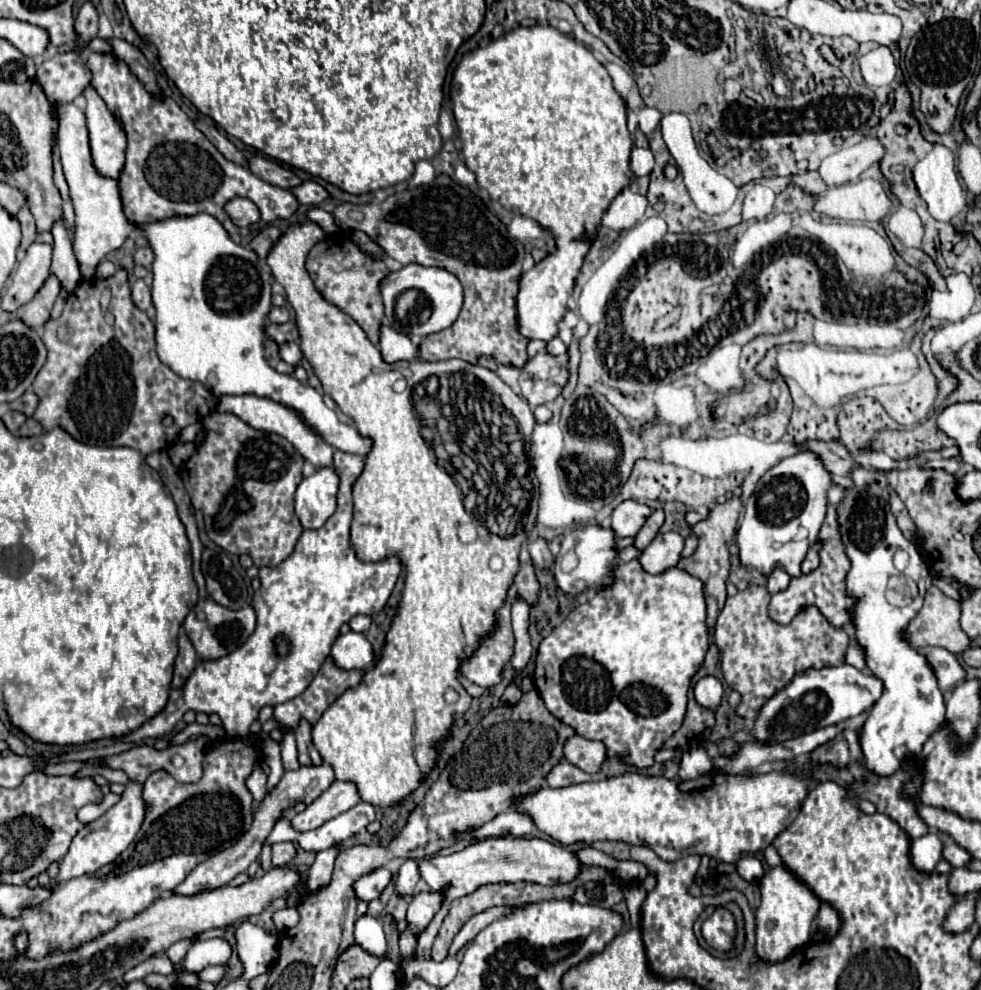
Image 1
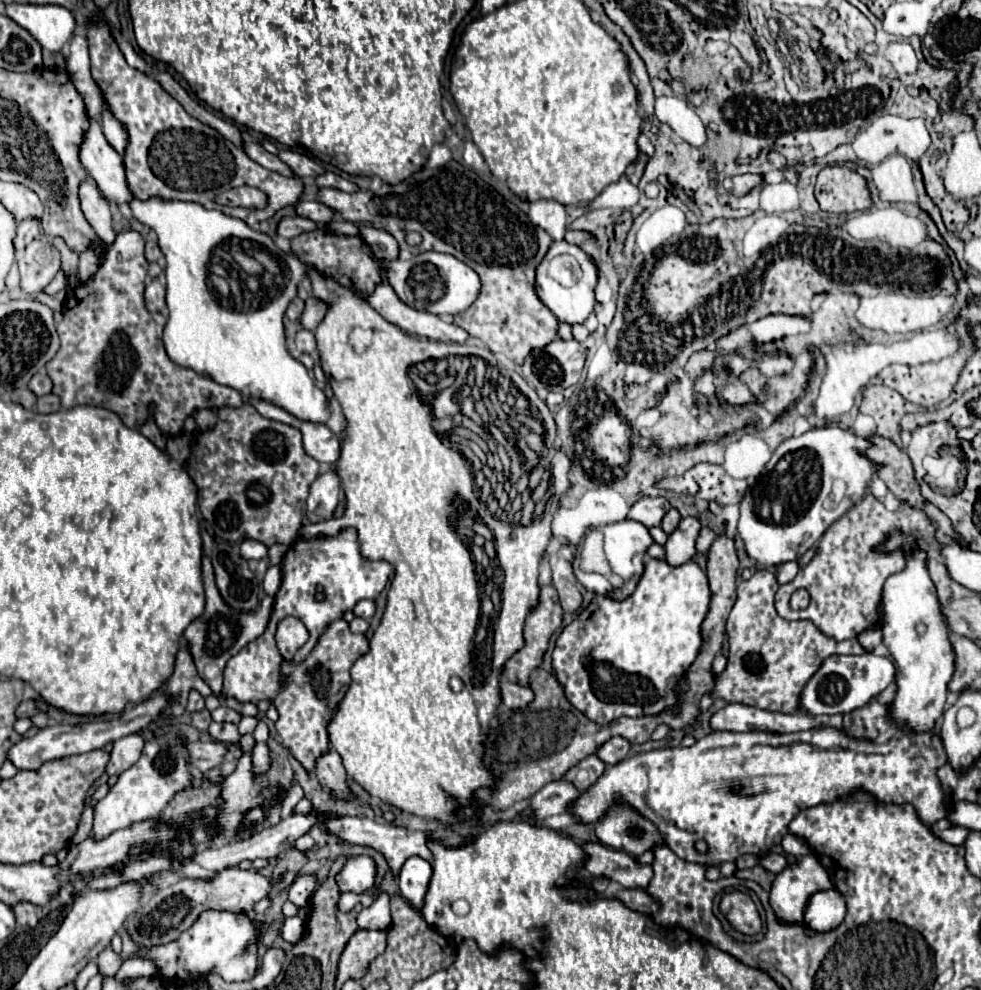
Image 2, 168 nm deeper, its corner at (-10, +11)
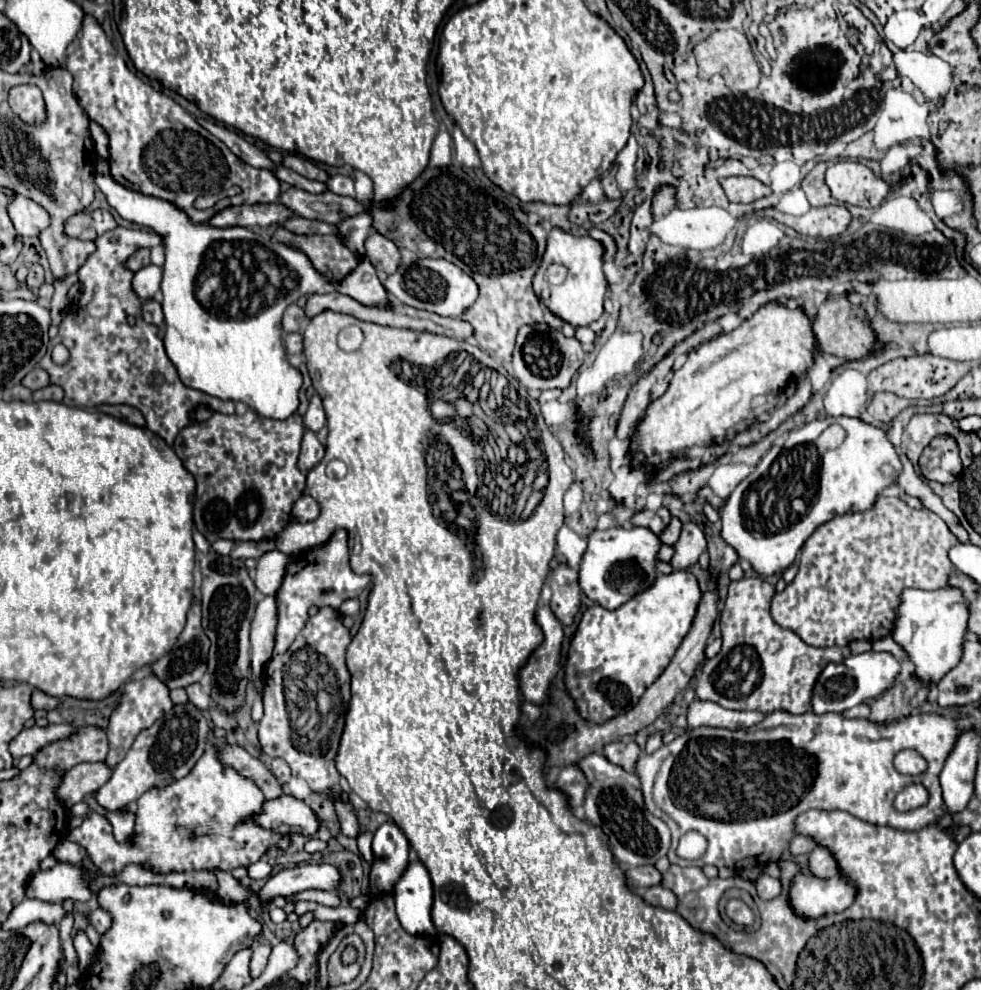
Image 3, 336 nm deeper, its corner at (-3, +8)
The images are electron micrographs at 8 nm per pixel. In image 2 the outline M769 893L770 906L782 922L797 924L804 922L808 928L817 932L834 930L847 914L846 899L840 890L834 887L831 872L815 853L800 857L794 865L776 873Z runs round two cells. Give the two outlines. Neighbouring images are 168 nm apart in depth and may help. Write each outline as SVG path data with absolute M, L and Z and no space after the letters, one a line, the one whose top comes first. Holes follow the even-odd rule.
M815 853L807 854L796 860L794 865L776 873L773 885L771 885L770 893L770 906L775 911L775 915L782 922L801 924L802 911L805 911L806 899L814 891L825 890L834 887L834 881L831 877L831 872L826 869L825 865L820 862L819 857Z
M836 887L814 891L806 899L802 921L811 930L826 932L839 927L847 914L846 899Z

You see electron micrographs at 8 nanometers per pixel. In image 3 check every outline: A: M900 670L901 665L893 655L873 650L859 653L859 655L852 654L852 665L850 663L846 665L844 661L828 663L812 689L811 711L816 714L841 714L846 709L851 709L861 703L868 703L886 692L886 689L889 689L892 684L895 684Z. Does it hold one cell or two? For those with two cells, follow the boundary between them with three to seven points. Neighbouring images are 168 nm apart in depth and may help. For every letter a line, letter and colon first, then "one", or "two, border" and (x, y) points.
A: one

